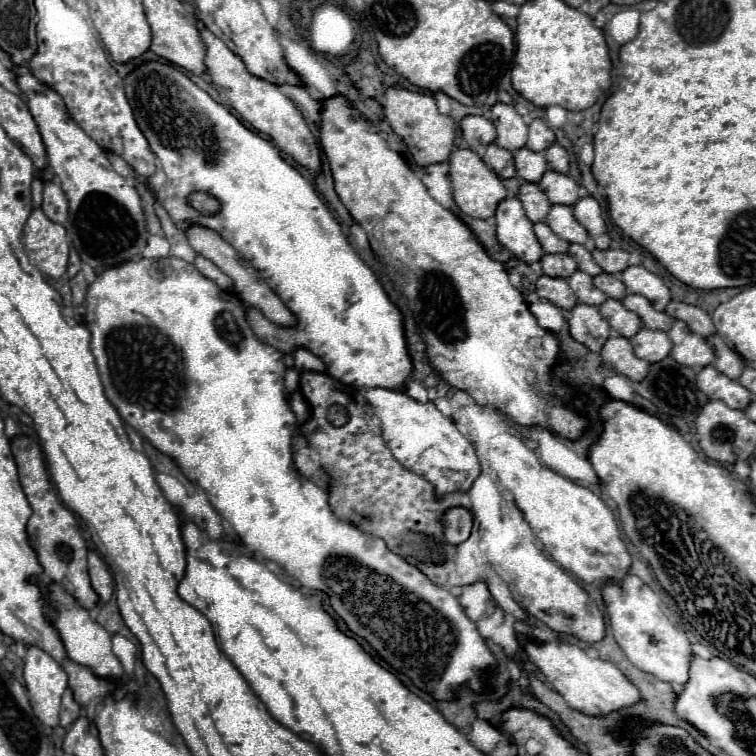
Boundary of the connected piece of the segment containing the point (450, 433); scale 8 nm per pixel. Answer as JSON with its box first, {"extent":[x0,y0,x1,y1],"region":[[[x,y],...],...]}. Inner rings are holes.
{"extent":[366,388,480,496],"region":[[[386,388],[366,390],[366,400],[382,422],[382,438],[386,446],[404,468],[432,482],[438,496],[448,492],[468,492],[472,488],[474,480],[480,476],[476,448],[456,430],[454,422],[442,416],[434,402],[420,404],[408,394]]]}

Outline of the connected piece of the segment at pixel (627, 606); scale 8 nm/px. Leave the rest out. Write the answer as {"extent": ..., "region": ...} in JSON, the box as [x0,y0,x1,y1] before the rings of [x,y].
{"extent":[602,574,692,688],"region":[[[628,574],[624,582],[606,584],[602,588],[606,608],[610,614],[610,628],[628,656],[628,660],[640,670],[656,676],[662,682],[682,688],[688,682],[688,666],[692,662],[692,644],[682,628],[678,628],[662,610],[662,600],[652,592],[638,576]]]}

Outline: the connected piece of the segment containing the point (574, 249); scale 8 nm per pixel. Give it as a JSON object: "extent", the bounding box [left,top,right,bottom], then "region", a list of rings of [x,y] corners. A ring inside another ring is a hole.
{"extent":[568,244,602,276],"region":[[[570,244],[568,254],[572,254],[572,258],[576,260],[576,264],[578,264],[578,268],[582,272],[586,272],[590,276],[596,276],[596,274],[602,272],[600,266],[596,266],[596,262],[592,260],[592,254],[590,254],[590,250],[586,246],[582,246],[582,244]]]}

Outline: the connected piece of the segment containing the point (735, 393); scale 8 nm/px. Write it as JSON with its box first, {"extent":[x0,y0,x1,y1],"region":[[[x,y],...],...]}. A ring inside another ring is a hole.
{"extent":[696,366,752,410],"region":[[[704,366],[696,376],[696,384],[708,398],[722,400],[724,404],[738,410],[744,410],[752,400],[750,392],[744,386],[740,386],[740,382],[720,374],[714,366]]]}

